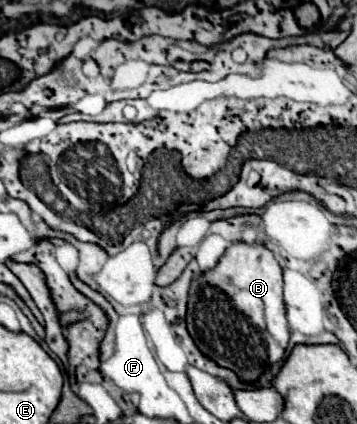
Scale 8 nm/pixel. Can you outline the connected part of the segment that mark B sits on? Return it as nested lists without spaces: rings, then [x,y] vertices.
[[[232,242],[212,270],[192,280],[186,322],[196,346],[208,358],[218,362],[220,366],[234,370],[244,382],[258,380],[258,376],[268,364],[274,364],[284,358],[290,338],[290,328],[282,304],[282,268],[276,262],[274,254],[262,244]]]

